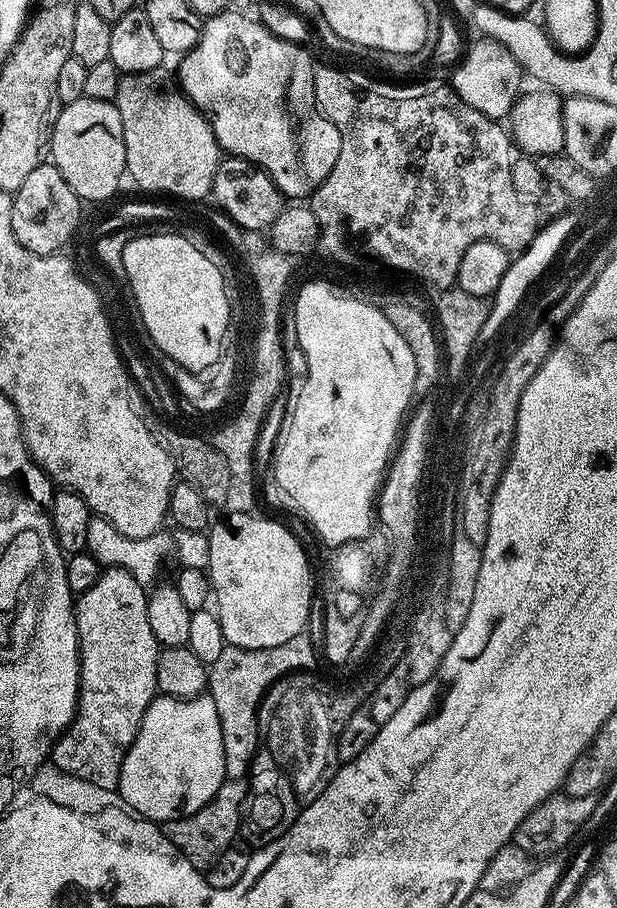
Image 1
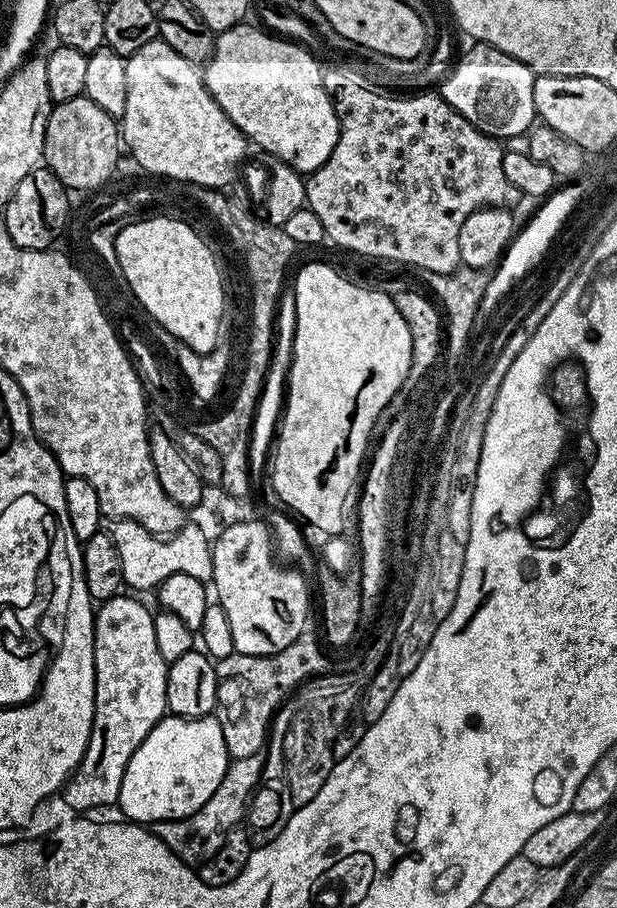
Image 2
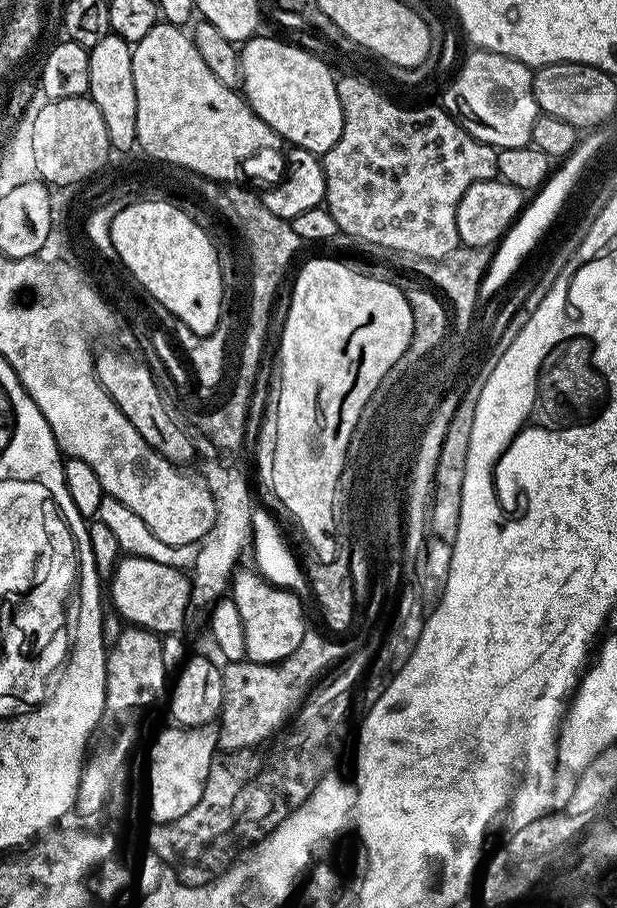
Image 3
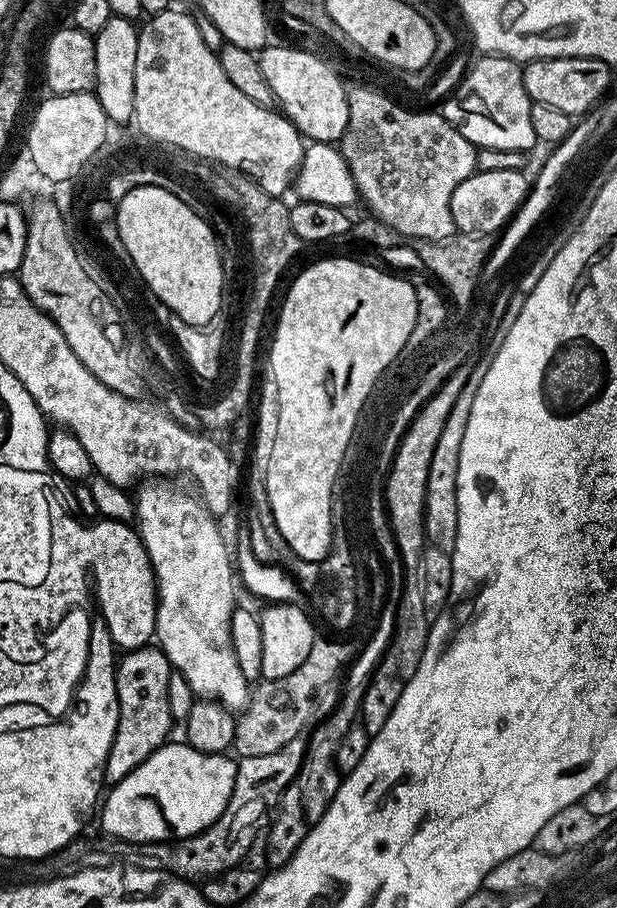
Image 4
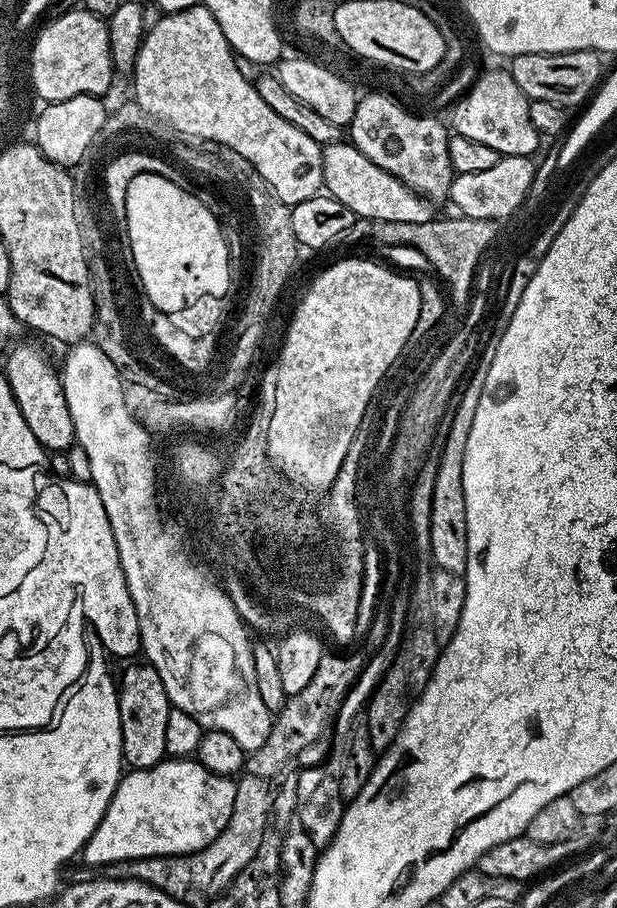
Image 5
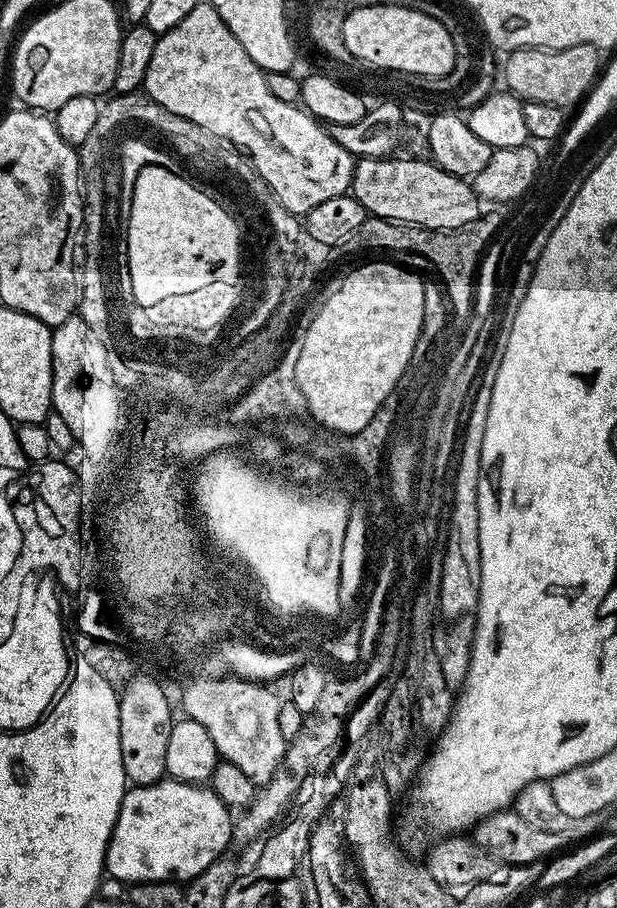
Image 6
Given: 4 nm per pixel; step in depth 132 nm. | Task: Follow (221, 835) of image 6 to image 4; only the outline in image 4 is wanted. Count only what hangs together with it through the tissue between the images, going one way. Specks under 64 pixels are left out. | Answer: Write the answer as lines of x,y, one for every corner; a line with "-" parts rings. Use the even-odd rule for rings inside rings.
166,742
146,762
142,762
122,782
111,785
112,793
105,795
99,809
99,830
105,837
116,840
128,840
131,844
149,844
163,840
185,840
188,836
197,836
205,832
226,810
230,794
236,781
237,761
231,755
219,752
200,752
186,742
172,744

